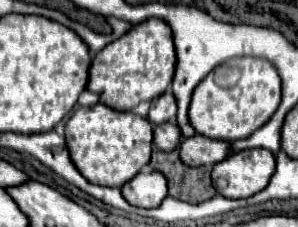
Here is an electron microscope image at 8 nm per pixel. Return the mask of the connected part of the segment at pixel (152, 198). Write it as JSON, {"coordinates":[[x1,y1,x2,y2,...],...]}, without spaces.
{"coordinates":[[142,171,122,187,122,195,136,207,158,207,168,195,168,181,160,171]]}

